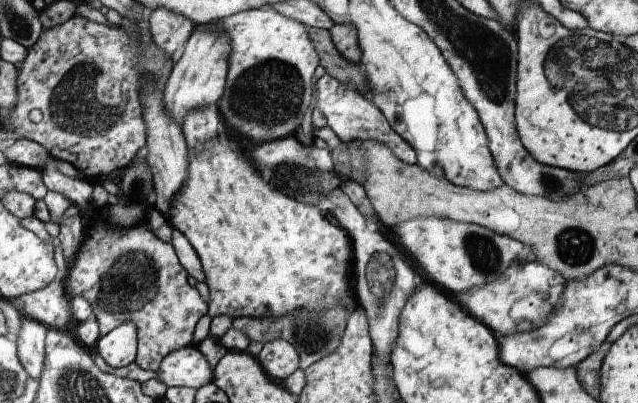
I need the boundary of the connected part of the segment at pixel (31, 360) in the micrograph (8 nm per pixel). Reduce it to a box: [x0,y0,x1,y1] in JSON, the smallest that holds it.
[16,316,48,381]

